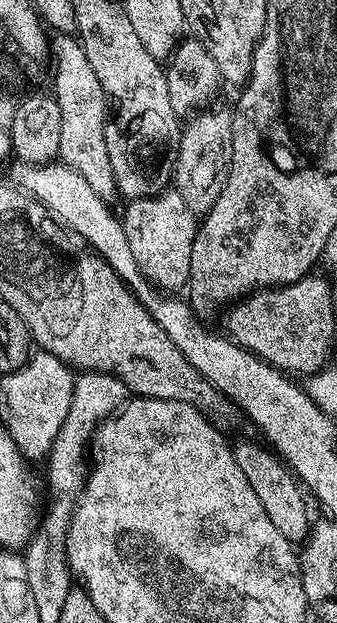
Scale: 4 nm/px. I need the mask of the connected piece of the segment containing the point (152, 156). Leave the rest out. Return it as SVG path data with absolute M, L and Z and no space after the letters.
M121 26L121 30L125 30L125 38L129 38L129 50L125 50L125 54L105 58L105 54L97 50L97 54L85 55L87 60L93 58L91 68L97 66L95 76L99 76L106 99L112 103L105 124L105 139L113 178L117 181L116 193L122 194L125 200L153 199L166 193L173 182L183 133L182 119L175 108L171 108L162 65L143 48L143 42L135 36L135 28Z

